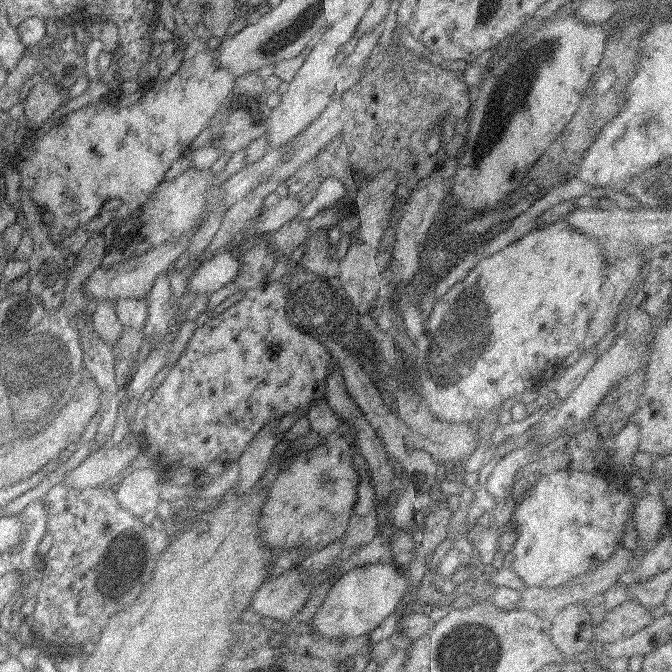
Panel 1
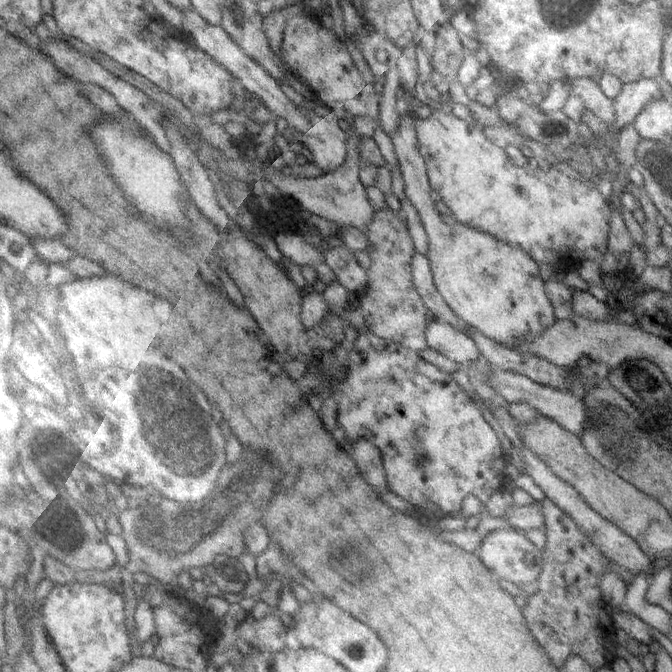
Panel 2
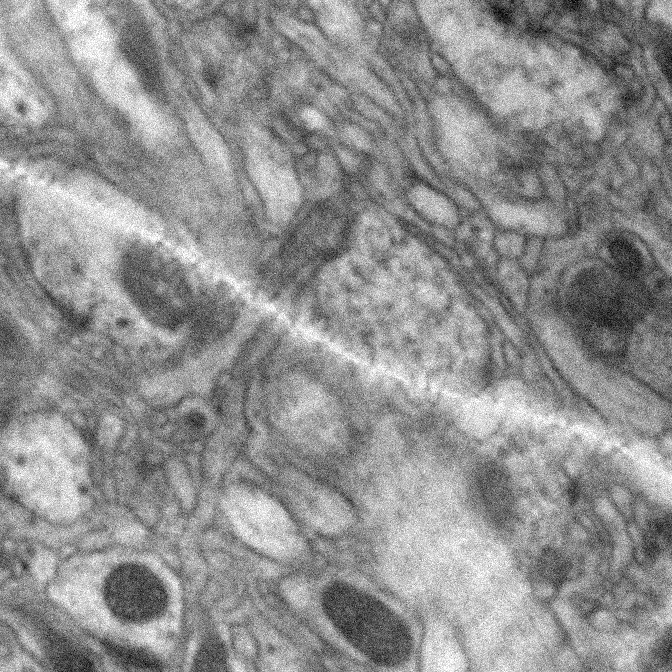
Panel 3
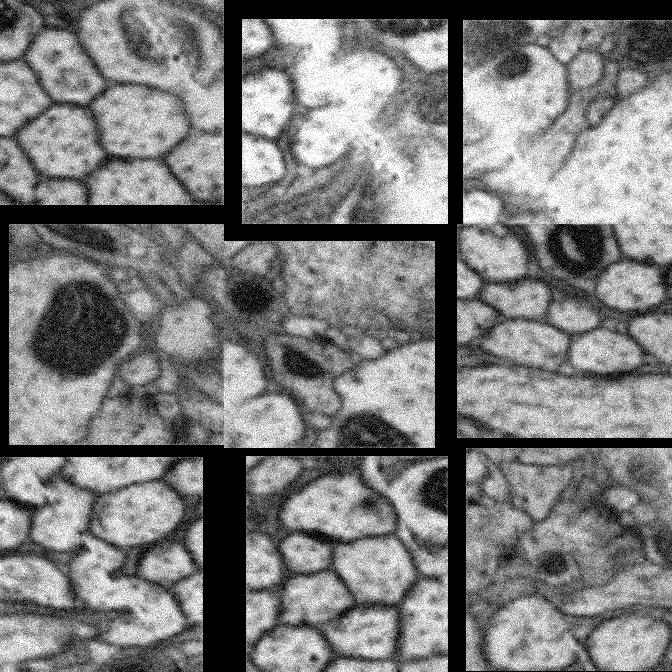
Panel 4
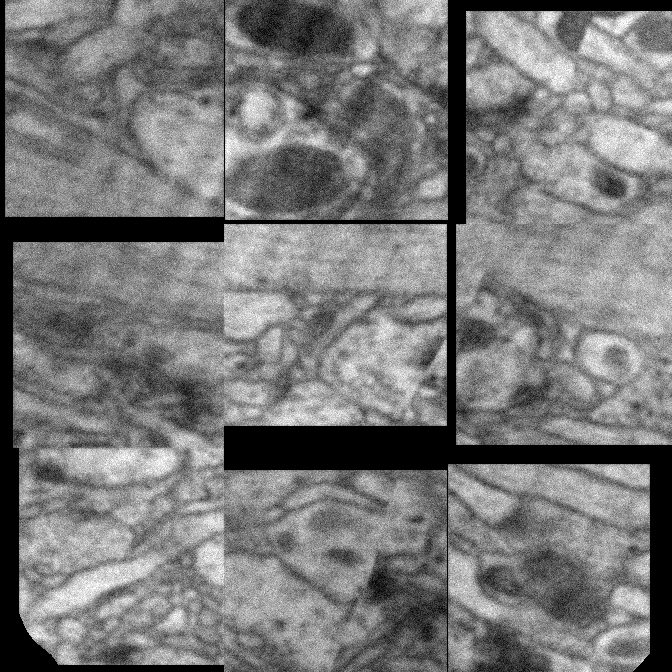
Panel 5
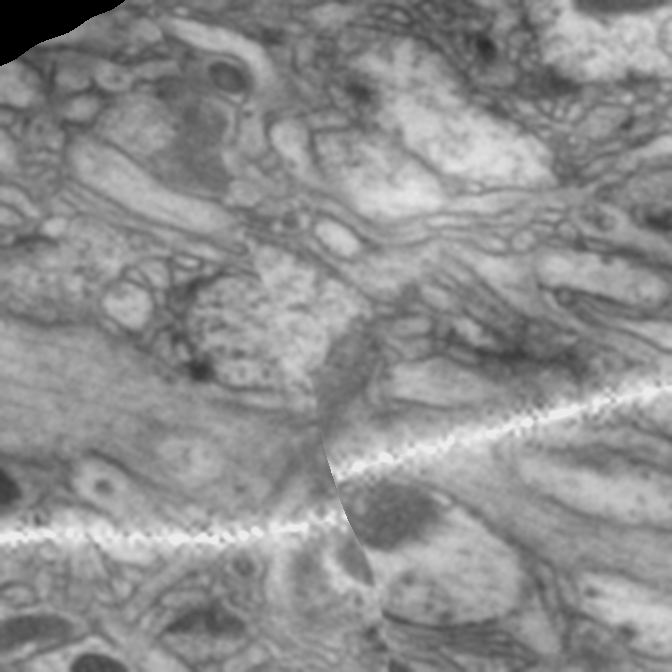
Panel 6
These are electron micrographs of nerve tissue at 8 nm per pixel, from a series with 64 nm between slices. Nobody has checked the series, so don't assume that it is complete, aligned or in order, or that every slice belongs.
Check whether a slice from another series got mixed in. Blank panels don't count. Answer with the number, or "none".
4

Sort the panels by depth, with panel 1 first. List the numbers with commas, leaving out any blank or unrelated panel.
1, 3, 6, 2, 5

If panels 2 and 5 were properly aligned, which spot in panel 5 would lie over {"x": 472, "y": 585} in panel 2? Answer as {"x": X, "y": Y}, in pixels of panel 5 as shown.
{"x": 611, "y": 307}

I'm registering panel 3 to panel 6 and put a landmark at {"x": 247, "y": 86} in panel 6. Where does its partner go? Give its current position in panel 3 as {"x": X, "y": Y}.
{"x": 611, "y": 239}

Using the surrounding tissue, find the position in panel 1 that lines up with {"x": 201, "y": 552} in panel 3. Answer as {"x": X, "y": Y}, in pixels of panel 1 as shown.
{"x": 410, "y": 639}

